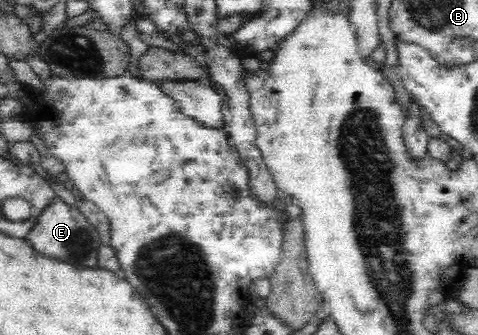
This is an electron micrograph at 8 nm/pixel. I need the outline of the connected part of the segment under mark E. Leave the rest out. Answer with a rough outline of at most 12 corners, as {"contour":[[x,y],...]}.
{"contour":[[59,196],[27,240],[43,256],[96,267],[98,230]]}

